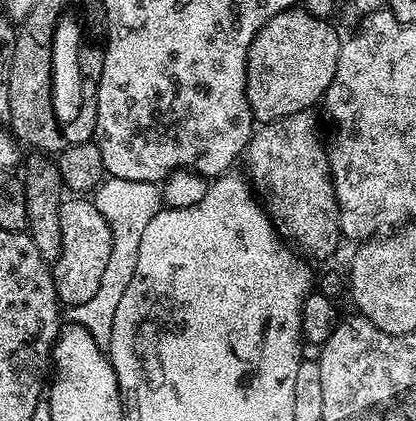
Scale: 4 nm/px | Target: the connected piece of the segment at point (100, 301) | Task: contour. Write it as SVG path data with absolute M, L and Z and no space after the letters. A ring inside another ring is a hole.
M104 178L99 188L93 192L93 202L105 219L111 234L109 261L105 264L105 274L101 277L101 285L97 293L85 301L85 305L70 308L71 323L81 325L97 341L100 347L107 349L111 345L113 333L113 317L117 314L117 304L125 297L125 289L129 289L129 281L133 281L137 269L137 253L141 253L141 236L149 221L164 206L160 188L145 181L125 181L124 179Z

